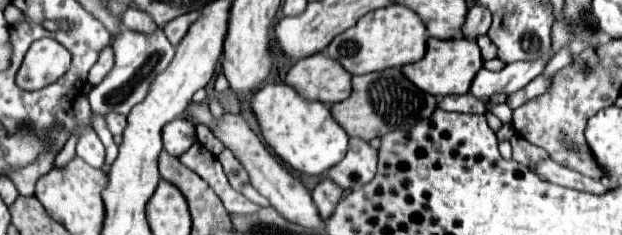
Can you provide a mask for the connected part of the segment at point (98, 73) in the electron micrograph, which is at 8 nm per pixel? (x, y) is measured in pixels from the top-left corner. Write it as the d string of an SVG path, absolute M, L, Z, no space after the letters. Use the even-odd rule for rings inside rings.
M106 47L102 53L100 53L100 59L96 61L96 65L90 69L90 75L88 75L88 83L90 85L98 85L112 69L114 65L114 53L112 53L112 47Z

